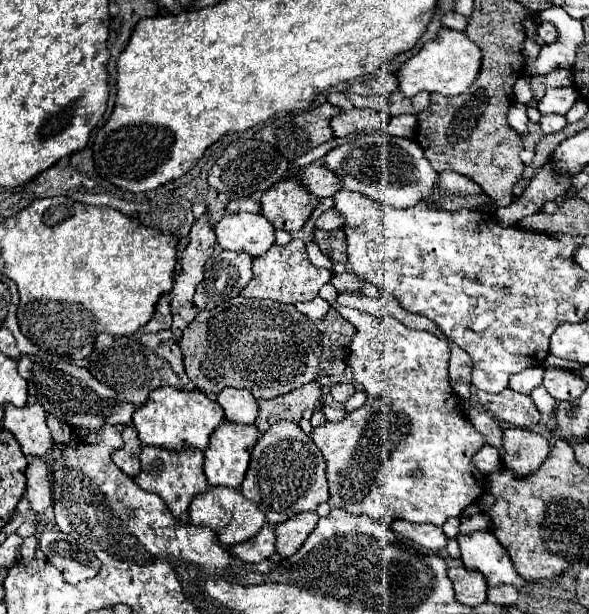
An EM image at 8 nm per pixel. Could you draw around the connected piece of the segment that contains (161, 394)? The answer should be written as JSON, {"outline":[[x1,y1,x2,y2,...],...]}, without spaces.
{"outline":[[156,388,148,396,148,402,144,402,136,412,132,414,132,424,138,430,138,438,146,446,160,446,160,448,172,448,172,450,184,450,184,448,200,448,206,450,210,434,222,424,224,412,218,406,218,402,210,400,204,392,196,388]]}

